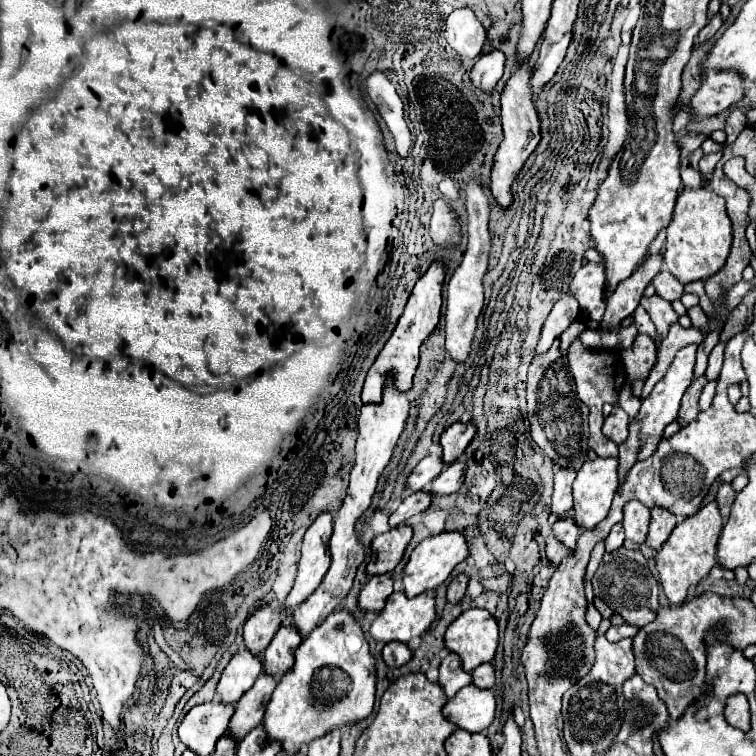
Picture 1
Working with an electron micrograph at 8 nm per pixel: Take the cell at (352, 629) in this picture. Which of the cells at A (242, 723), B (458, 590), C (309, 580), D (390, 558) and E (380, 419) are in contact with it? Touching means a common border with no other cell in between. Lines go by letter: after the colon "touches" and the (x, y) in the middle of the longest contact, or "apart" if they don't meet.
A: touches (270, 698)
B: apart
C: apart
D: apart
E: touches (320, 624)

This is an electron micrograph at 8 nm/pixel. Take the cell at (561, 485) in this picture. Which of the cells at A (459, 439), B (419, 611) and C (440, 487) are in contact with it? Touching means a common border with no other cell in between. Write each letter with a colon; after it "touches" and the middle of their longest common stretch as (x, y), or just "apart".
A: apart
B: apart
C: apart

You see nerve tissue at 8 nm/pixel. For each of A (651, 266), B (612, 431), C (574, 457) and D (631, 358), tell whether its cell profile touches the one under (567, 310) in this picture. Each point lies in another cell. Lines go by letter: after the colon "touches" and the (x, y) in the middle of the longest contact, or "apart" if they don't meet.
A: apart
B: apart
C: touches (549, 347)
D: apart

